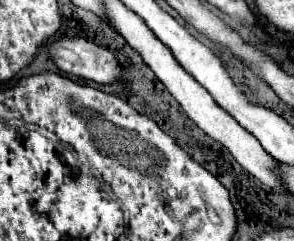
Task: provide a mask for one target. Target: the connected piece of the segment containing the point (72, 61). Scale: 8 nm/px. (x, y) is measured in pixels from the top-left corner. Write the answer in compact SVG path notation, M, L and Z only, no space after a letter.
M61 38L49 46L55 64L63 72L93 80L97 84L113 84L123 76L117 58L85 38Z

